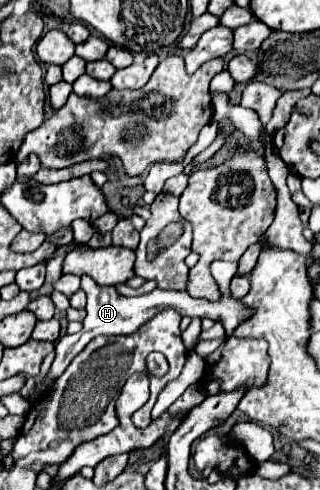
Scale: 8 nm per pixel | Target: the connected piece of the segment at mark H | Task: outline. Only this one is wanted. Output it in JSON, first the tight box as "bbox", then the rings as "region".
{"bbox":[45,262,251,380],"region":[[[213,262],[213,264],[219,264],[223,266],[223,282],[219,282],[219,288],[221,288],[221,302],[209,302],[205,298],[191,298],[187,292],[183,290],[153,290],[149,294],[143,294],[143,296],[121,296],[117,292],[115,286],[101,286],[97,284],[91,276],[83,274],[81,276],[81,290],[87,294],[87,306],[85,306],[85,318],[83,318],[83,328],[81,332],[77,334],[69,334],[69,336],[61,336],[59,342],[55,344],[55,360],[51,364],[51,370],[49,374],[45,376],[45,380],[55,380],[59,378],[59,374],[65,372],[65,368],[69,366],[69,362],[95,338],[95,336],[119,336],[119,334],[131,334],[135,330],[139,330],[139,326],[143,326],[143,322],[147,322],[147,318],[153,318],[159,310],[165,310],[165,308],[173,308],[173,310],[179,310],[181,316],[199,316],[199,318],[211,318],[211,320],[221,320],[225,330],[227,330],[227,336],[235,330],[235,326],[247,318],[251,314],[251,310],[247,306],[243,306],[239,300],[231,298],[229,296],[229,282],[231,278],[235,276],[235,270],[237,270],[237,264],[235,262]]]}

